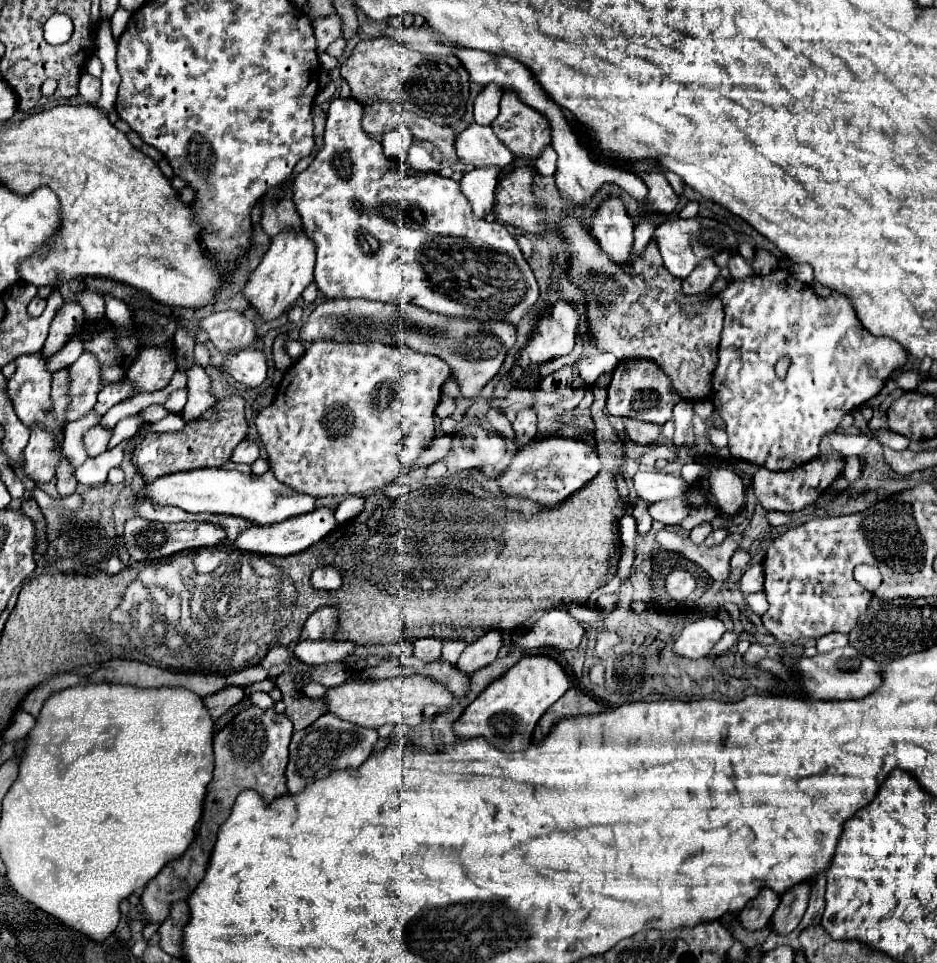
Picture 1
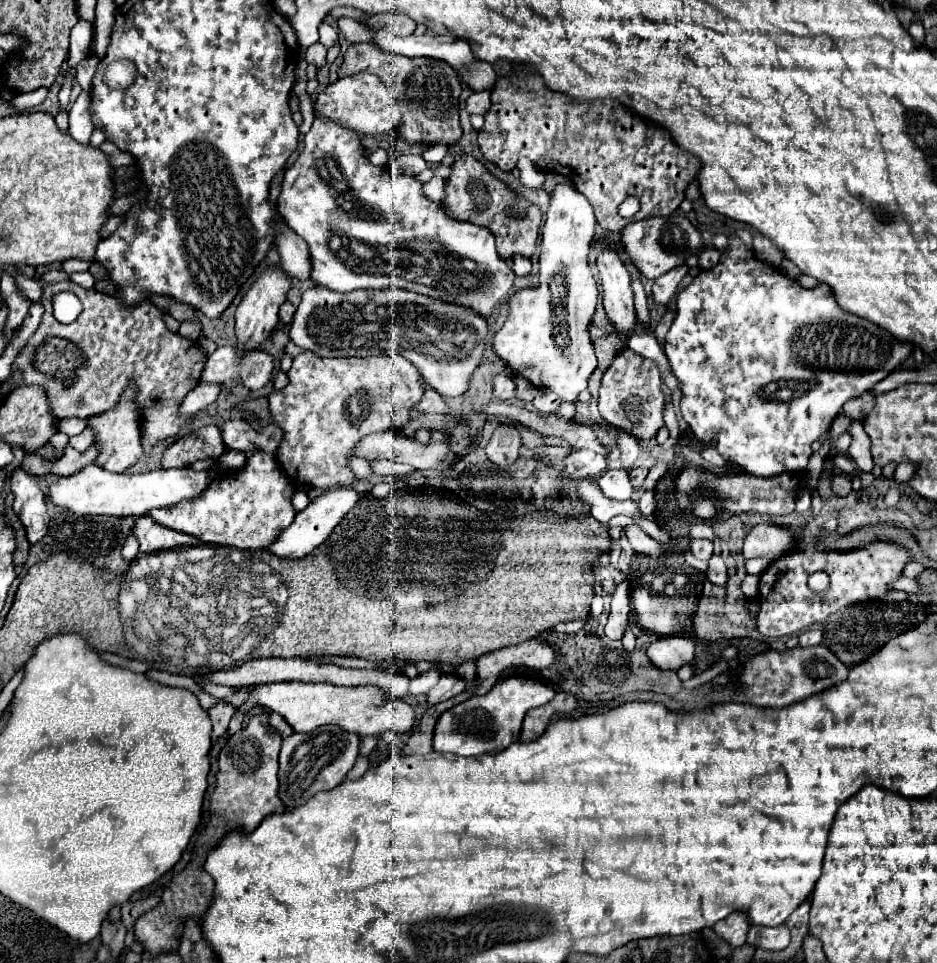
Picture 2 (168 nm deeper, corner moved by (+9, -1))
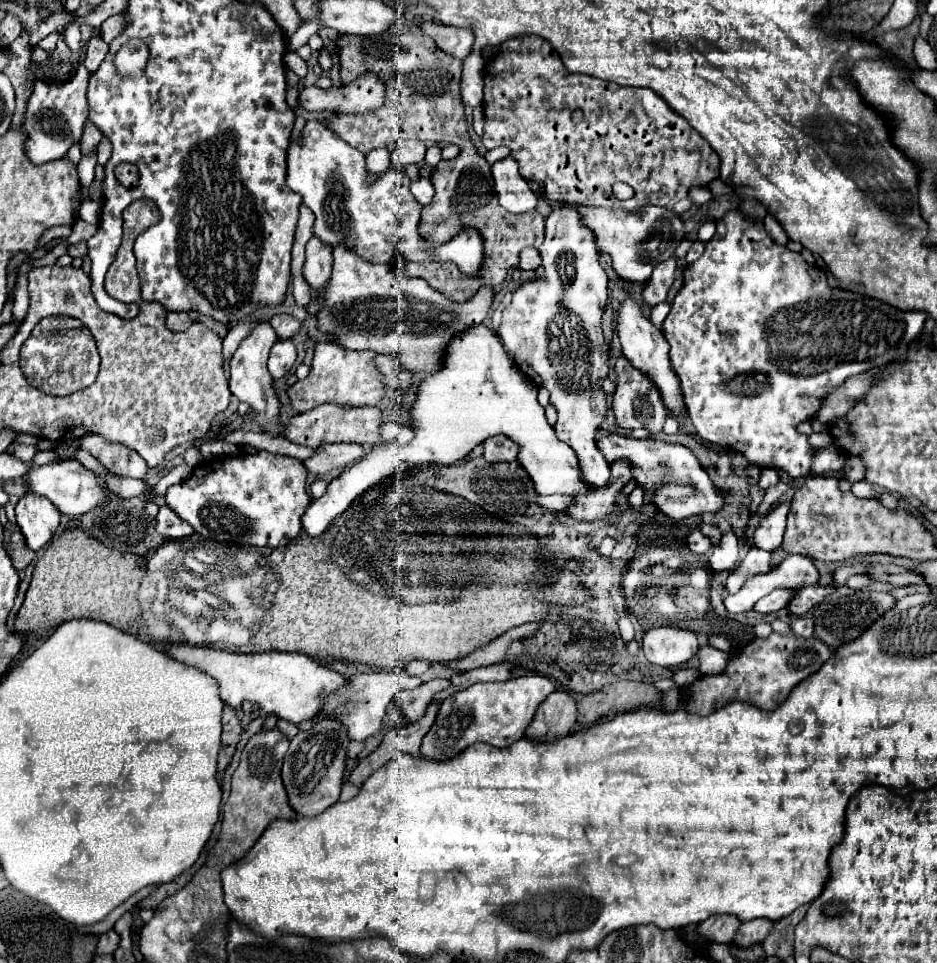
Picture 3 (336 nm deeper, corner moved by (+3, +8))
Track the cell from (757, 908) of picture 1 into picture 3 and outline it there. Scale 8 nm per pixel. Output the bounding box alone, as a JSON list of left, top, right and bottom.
[697,915,739,943]

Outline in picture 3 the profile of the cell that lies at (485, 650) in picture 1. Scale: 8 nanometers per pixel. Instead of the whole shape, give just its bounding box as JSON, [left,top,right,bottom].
[395,679,449,723]

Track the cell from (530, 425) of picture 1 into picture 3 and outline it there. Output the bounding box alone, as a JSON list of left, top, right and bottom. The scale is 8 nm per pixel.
[483,435,519,463]

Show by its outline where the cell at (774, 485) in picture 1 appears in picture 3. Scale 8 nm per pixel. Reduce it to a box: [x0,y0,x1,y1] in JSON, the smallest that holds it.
[597,433,725,521]

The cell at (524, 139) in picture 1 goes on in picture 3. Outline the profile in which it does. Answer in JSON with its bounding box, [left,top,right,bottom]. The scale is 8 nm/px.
[483,35,719,215]

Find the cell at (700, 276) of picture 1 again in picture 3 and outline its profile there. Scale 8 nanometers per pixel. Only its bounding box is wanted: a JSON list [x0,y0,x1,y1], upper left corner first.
[643,257,675,307]

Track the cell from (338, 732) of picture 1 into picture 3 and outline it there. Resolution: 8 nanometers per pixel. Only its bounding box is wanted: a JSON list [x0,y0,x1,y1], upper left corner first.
[281,719,349,817]

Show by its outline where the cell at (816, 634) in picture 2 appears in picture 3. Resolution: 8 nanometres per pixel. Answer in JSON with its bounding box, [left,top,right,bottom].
[791,617,813,637]

